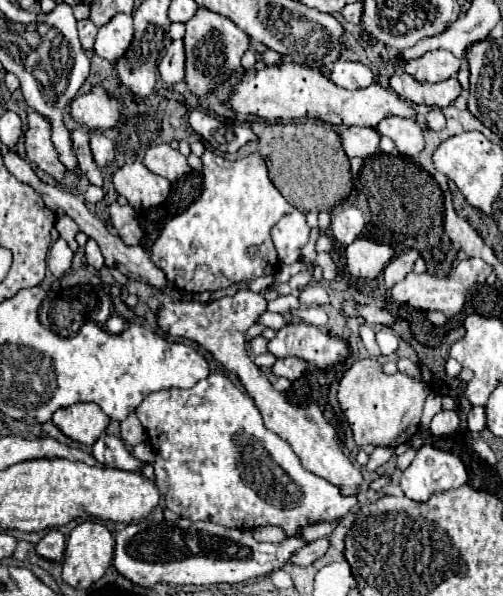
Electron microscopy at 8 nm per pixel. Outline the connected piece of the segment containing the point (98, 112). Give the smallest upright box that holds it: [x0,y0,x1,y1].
[70,87,122,129]

